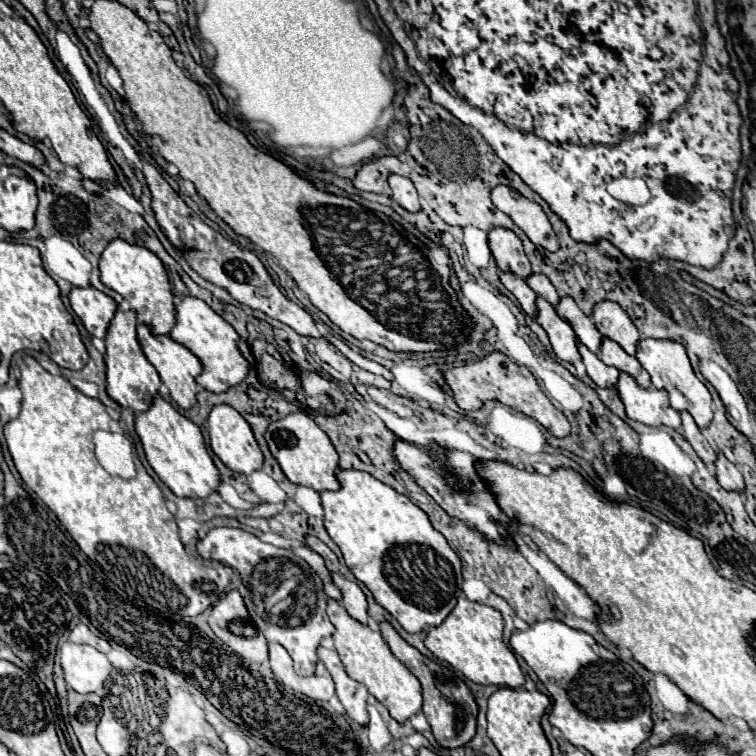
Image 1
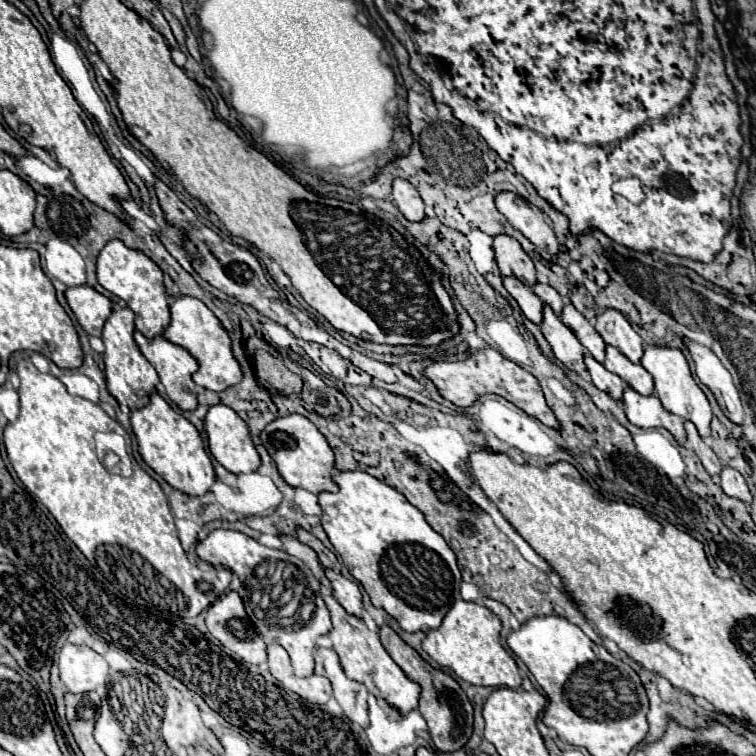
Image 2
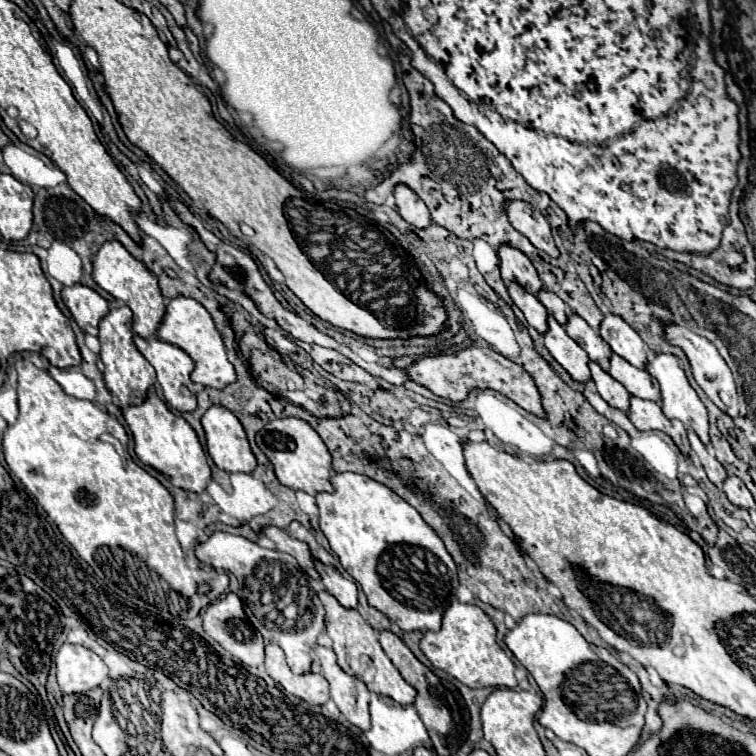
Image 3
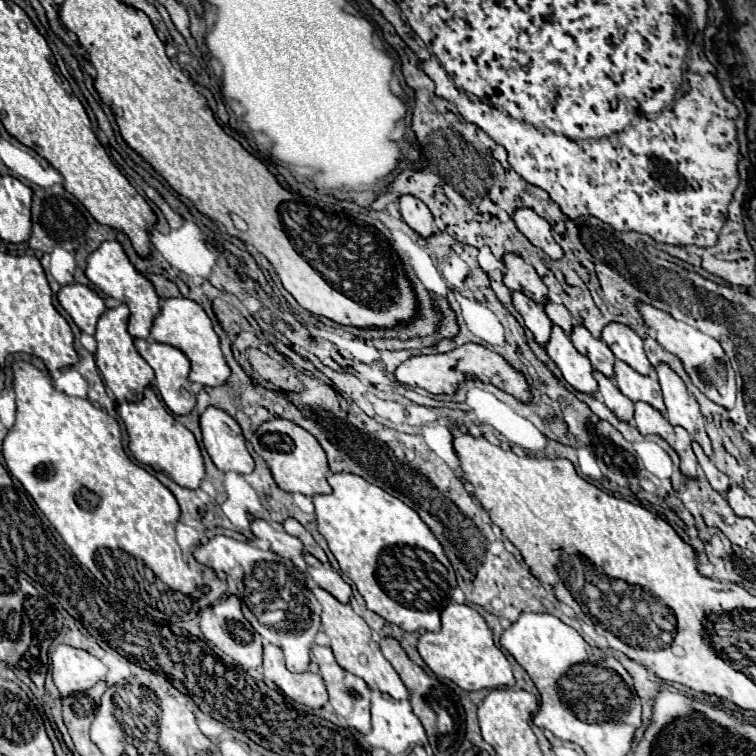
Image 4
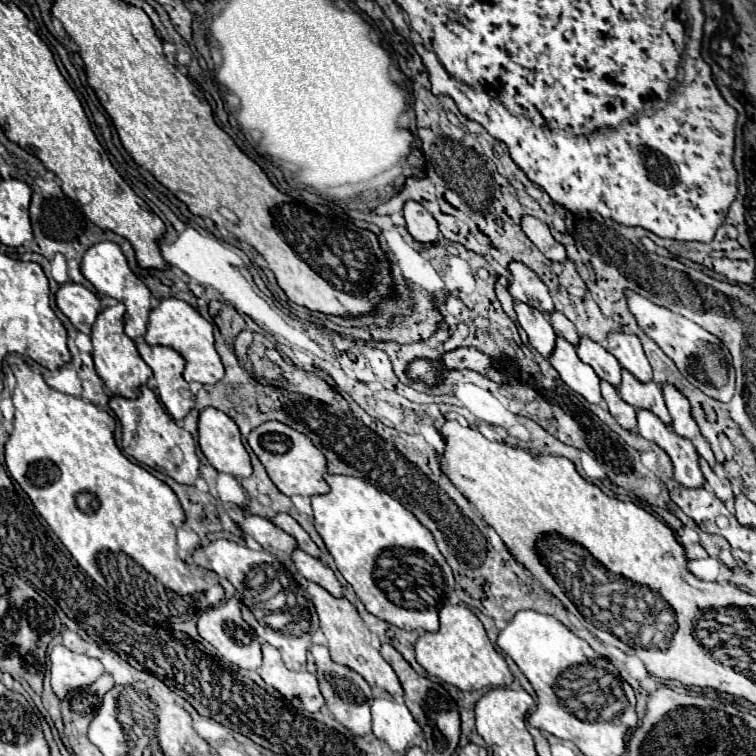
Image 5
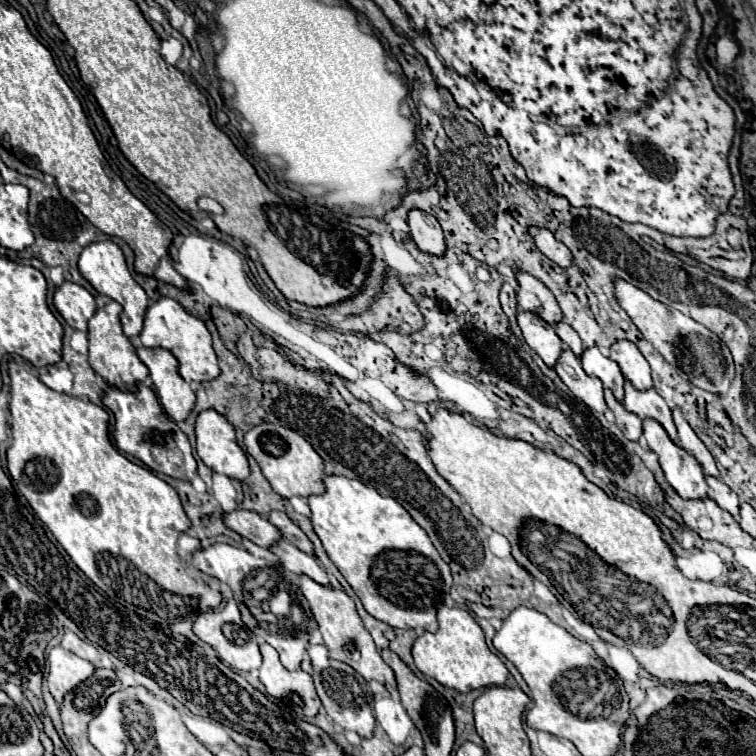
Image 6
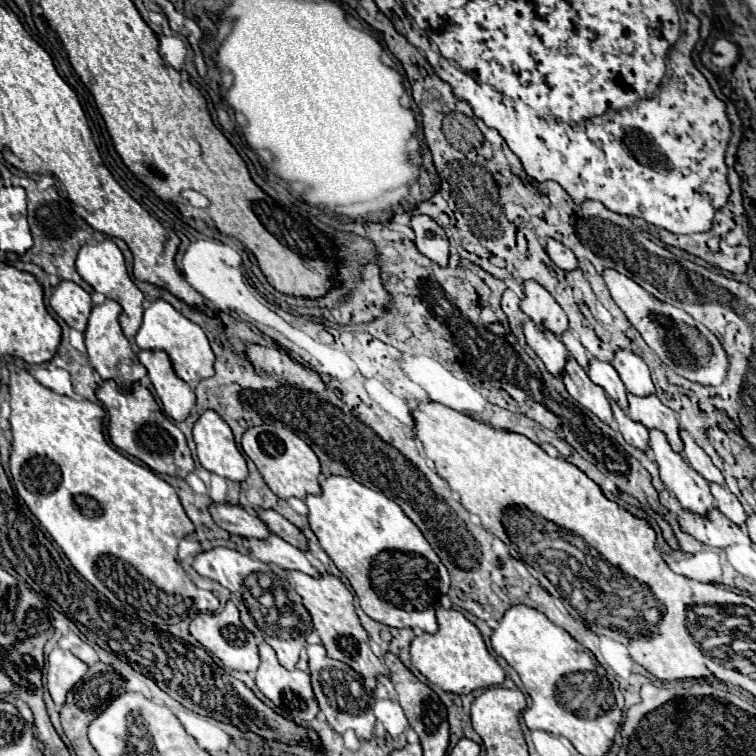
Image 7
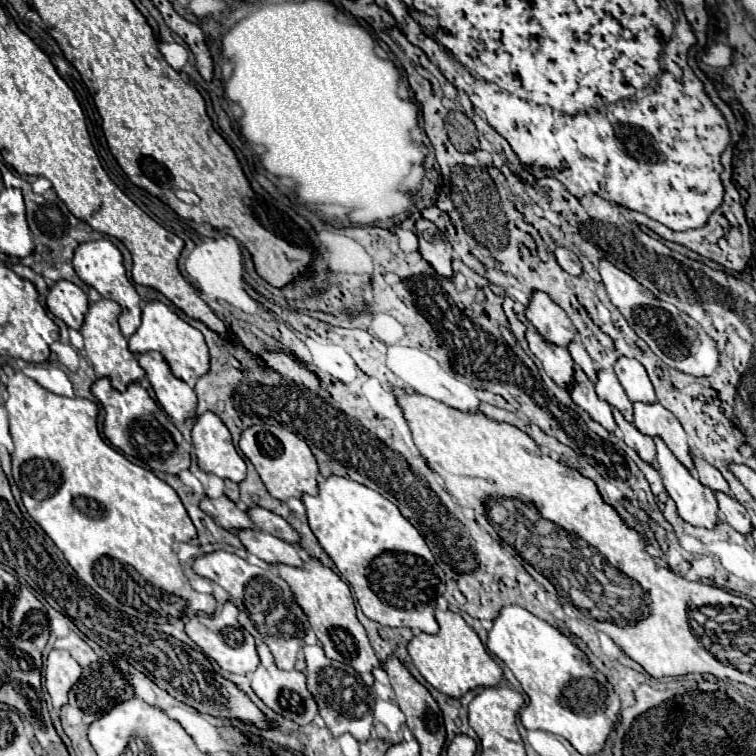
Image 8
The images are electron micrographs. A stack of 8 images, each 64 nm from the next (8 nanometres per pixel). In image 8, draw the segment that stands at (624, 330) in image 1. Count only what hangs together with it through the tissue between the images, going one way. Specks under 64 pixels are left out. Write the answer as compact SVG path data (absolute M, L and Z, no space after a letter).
M618 358L614 372L632 402L656 402L656 394L646 368L636 358Z

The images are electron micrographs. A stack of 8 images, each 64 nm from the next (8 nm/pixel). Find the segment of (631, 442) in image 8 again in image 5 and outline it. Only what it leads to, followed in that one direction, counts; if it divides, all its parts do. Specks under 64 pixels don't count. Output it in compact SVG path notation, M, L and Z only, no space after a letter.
M602 380L600 386L602 386L602 398L604 398L610 414L616 418L616 422L626 430L636 430L636 408L626 404L618 396L618 390L612 384L606 384L606 380Z

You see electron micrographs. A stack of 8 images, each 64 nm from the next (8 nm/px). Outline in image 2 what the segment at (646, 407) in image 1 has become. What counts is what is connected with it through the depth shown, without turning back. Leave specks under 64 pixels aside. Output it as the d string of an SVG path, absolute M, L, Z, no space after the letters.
M626 386L622 402L626 406L624 408L626 418L632 424L636 424L640 428L660 428L662 426L662 428L670 430L680 444L684 444L686 432L682 426L682 418L674 416L672 412L666 412L666 408L662 408L662 400L658 400L656 394L642 396L642 394L634 392L634 388Z

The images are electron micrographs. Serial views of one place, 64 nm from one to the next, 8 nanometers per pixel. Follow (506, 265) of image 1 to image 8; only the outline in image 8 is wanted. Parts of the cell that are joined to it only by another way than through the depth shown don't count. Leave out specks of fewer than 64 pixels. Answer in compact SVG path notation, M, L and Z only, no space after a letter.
M532 292L530 304L526 306L526 318L546 340L558 346L566 346L576 336L576 328L566 312L562 312L546 292Z

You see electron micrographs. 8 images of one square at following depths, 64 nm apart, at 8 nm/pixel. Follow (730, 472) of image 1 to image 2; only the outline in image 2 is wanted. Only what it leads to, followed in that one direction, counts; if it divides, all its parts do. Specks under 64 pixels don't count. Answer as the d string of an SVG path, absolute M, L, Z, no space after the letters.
M724 466L722 472L720 472L720 486L728 496L738 498L738 500L748 502L748 504L752 502L752 494L750 494L750 490L744 482L744 476L738 470L734 470L730 466Z

